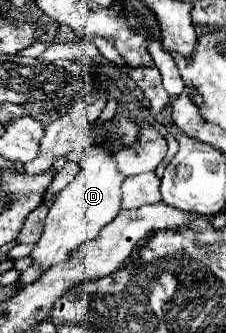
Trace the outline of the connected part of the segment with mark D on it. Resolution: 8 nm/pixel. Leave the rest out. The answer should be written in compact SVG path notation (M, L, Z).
M90 147L88 153L84 153L84 157L80 159L80 171L74 177L74 181L68 183L58 193L54 205L46 215L44 233L30 253L30 257L42 265L42 271L48 271L52 265L68 259L74 249L94 239L100 233L100 229L120 213L122 209L120 185L126 175L122 175L118 169L106 167L116 167L112 153L104 147Z

